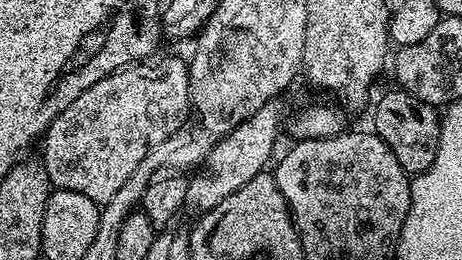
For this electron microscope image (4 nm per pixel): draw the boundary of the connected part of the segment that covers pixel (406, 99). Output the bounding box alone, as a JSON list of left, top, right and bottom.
[375,90,441,174]

